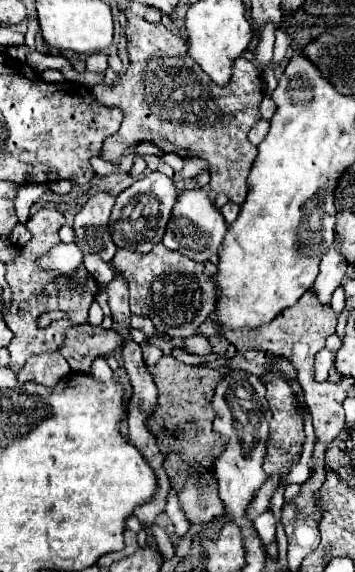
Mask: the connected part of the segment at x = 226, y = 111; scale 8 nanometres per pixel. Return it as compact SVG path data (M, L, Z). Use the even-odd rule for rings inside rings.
M130 16L126 26L128 38L128 70L114 86L98 84L92 96L102 106L120 108L124 120L120 130L104 140L100 158L116 164L124 150L140 142L152 142L162 152L172 152L182 158L198 156L210 164L210 188L224 192L230 202L242 206L246 198L246 178L256 158L256 148L248 142L250 128L260 120L258 104L264 98L260 68L272 60L274 28L264 28L264 40L254 56L258 66L246 58L238 58L232 66L228 86L216 86L196 62L188 56L188 40L172 34L162 24L150 24L144 18Z

